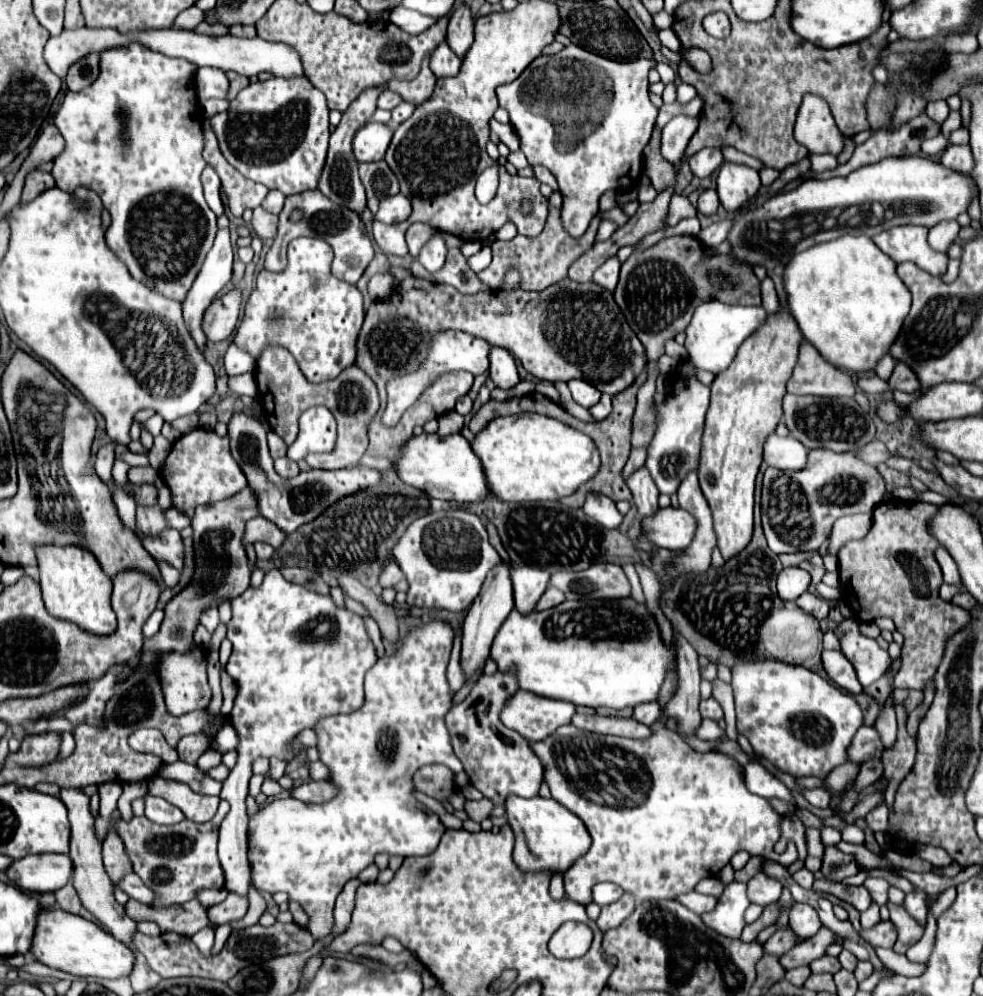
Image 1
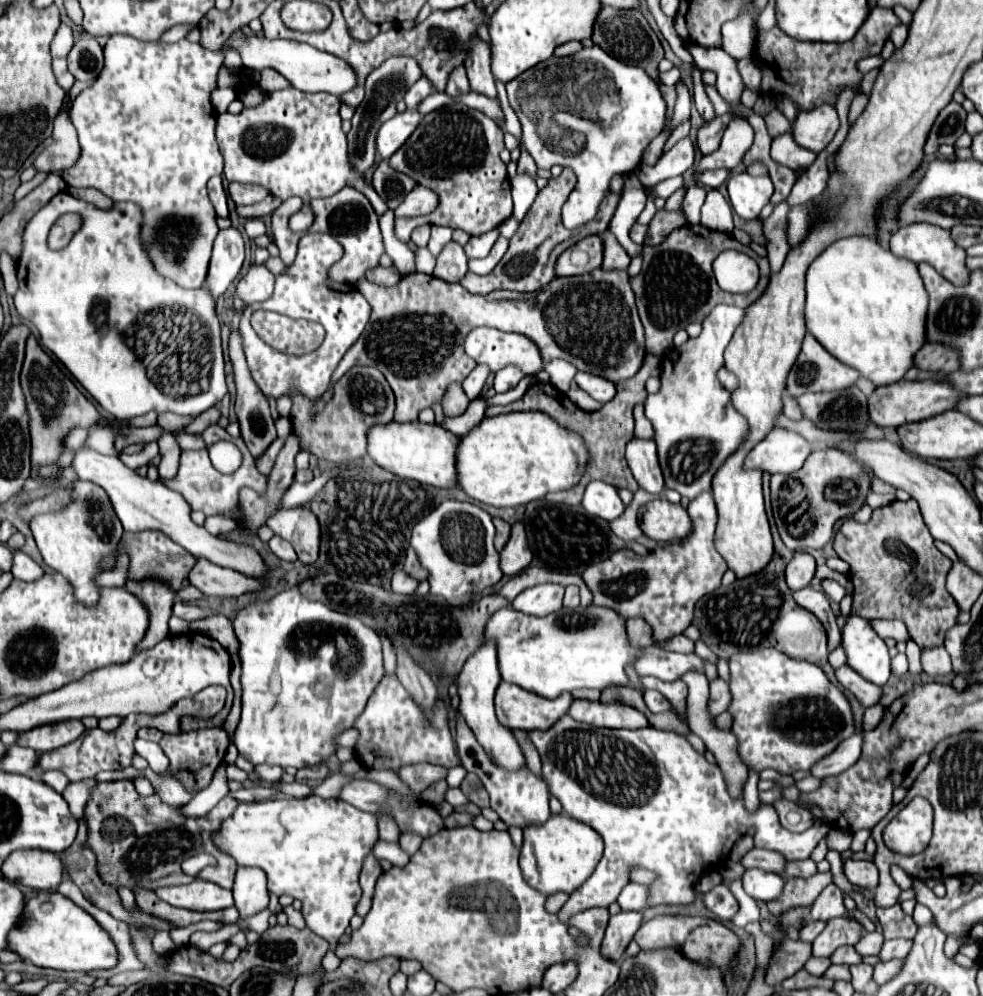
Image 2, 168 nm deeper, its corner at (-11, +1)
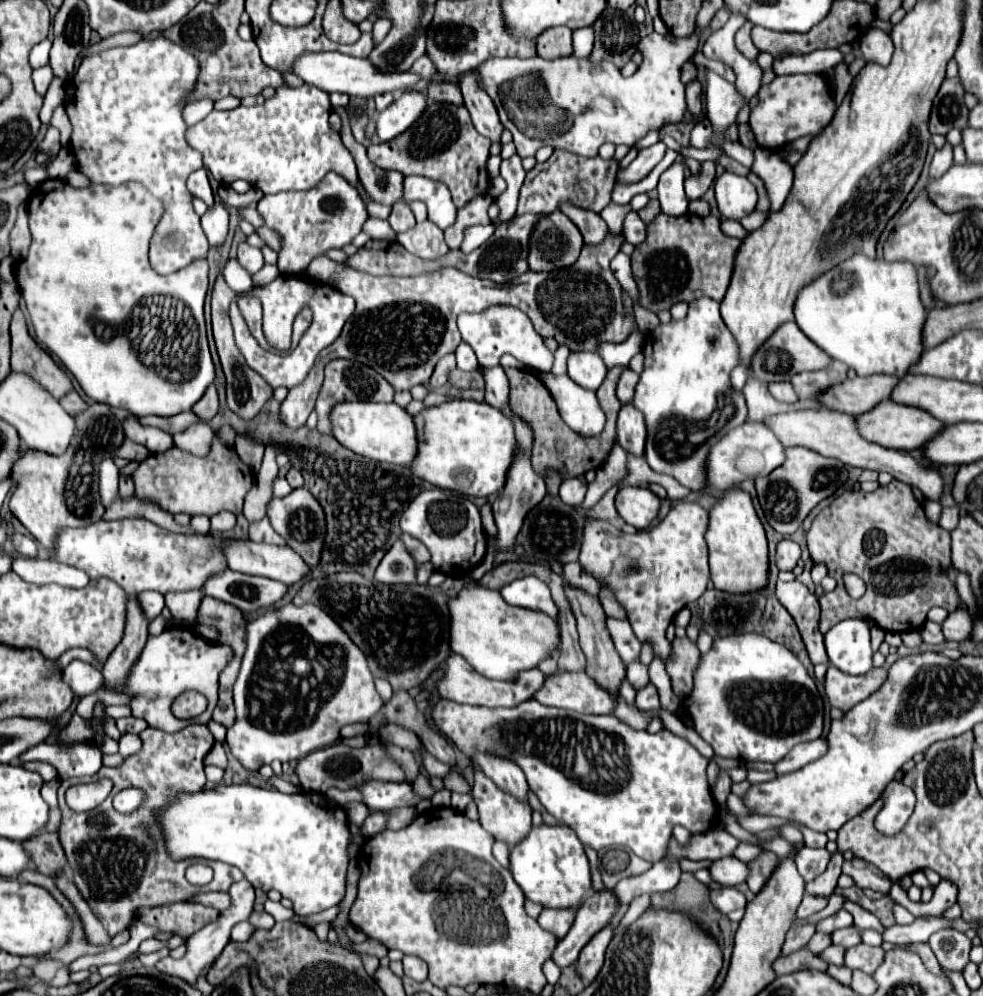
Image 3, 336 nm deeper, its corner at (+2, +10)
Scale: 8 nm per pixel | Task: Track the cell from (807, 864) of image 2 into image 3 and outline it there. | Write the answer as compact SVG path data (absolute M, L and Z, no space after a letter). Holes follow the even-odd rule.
M739 844L737 848L735 848L735 852L733 852L733 856L735 858L739 858L741 862L749 862L749 860L753 860L759 852L763 852L761 848L757 848L757 846L751 846L751 844Z

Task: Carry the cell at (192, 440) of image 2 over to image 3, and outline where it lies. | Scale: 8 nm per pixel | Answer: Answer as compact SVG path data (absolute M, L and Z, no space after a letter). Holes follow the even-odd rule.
M197 422L193 428L187 428L185 432L175 434L173 440L175 440L177 448L187 450L189 454L207 456L211 442L213 442L213 436L215 436L215 432L207 422Z

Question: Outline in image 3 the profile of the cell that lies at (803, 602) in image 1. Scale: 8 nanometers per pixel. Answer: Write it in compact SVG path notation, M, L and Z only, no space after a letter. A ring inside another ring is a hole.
M777 582L777 598L793 616L813 664L827 664L823 634L819 632L819 602L801 582Z

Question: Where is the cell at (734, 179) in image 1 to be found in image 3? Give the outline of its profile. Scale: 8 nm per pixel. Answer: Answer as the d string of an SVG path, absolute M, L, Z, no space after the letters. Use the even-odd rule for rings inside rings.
M723 172L715 180L715 200L723 218L741 220L755 210L757 190L745 176Z

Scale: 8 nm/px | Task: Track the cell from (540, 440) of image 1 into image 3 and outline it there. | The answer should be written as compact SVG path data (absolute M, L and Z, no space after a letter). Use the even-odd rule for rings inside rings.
M449 400L423 408L413 416L413 422L417 428L417 456L409 468L417 478L465 496L501 492L515 452L513 424L507 416L485 402Z

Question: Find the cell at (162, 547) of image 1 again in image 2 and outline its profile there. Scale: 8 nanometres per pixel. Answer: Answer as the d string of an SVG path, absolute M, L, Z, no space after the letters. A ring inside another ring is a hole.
M196 557L196 565L190 569L188 579L204 595L216 595L216 597L238 597L242 593L256 591L262 587L260 581L246 577L234 569L214 565L204 557Z

